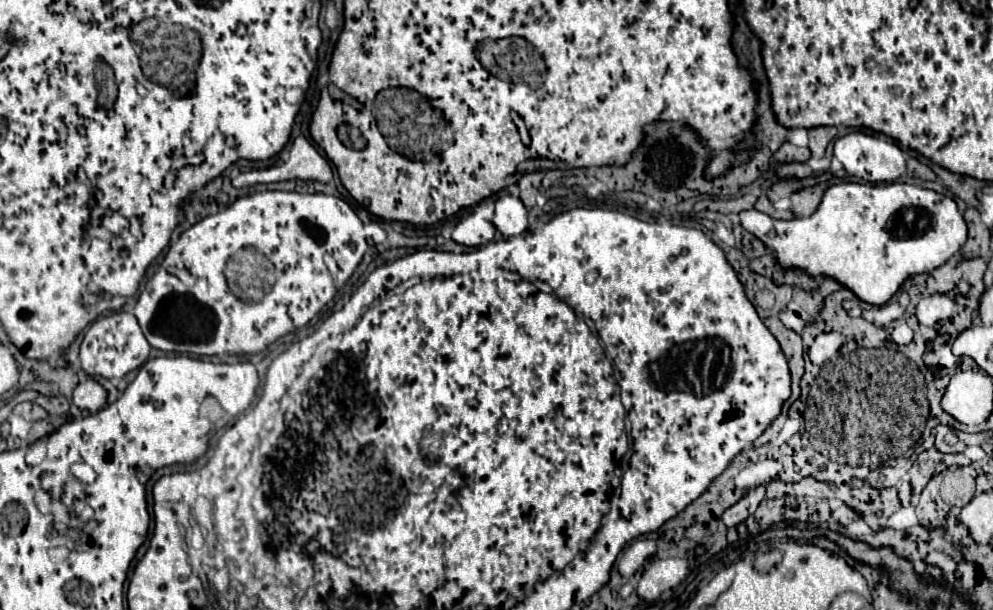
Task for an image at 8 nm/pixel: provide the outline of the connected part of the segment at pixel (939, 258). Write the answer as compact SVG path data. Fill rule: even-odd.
M897 181L881 185L838 183L826 189L822 203L810 217L780 221L756 209L748 209L740 213L740 223L776 255L780 267L800 269L810 277L830 277L842 287L850 289L856 297L872 305L886 303L908 277L938 269L956 253L960 253L962 245L966 243L966 223L950 197ZM770 229L776 229L778 233L774 239L770 239L768 235Z

